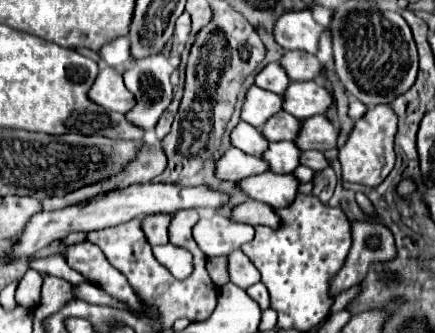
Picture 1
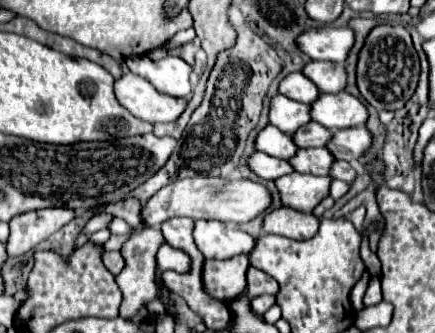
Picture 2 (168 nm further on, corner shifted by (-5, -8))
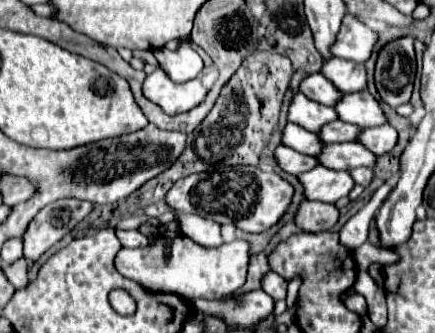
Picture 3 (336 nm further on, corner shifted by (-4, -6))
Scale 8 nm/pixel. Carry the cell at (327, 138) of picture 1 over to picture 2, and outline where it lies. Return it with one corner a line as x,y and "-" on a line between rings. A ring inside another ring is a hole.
356,126
336,132
328,148
334,152
334,156
338,156
338,160
350,162
350,160
358,160
370,146
372,146
370,130
366,126
362,128

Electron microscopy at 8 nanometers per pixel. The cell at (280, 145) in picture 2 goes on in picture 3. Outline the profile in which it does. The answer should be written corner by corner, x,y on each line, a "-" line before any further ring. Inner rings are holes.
287,124
283,130
283,138
281,138
283,146
289,146
301,154
309,154
315,156
321,152
321,140
317,138
315,132
307,132
305,128
297,126
297,124

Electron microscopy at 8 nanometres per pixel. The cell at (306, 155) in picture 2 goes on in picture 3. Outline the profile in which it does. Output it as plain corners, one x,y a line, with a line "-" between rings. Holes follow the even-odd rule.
343,142
343,144
325,144
325,150
317,154
317,160
325,168
351,170
357,166
375,166
377,156
357,142

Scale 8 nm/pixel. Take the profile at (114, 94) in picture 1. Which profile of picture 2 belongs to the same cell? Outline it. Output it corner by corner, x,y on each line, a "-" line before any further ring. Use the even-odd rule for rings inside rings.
124,74
122,80
114,84
114,90
122,106
150,124
174,122
188,106
188,98
166,96
158,92
146,78
136,74

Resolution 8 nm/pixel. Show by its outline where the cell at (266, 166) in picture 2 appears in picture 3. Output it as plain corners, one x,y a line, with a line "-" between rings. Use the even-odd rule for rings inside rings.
277,146
275,152
273,152
273,156
275,156
277,166
279,166
283,172
293,174
293,176
297,176
297,174
301,174
301,172
307,172
307,170
311,170
313,166
317,166
317,158
315,158
315,156
299,154
299,152
295,152
295,150
287,148
287,146

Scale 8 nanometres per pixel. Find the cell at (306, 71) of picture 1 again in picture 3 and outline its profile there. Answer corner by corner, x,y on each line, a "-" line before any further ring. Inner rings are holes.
329,58
323,62
321,72
343,94
365,90
365,86
367,86
365,66
357,64
357,62
349,62
349,60
341,60
341,58

